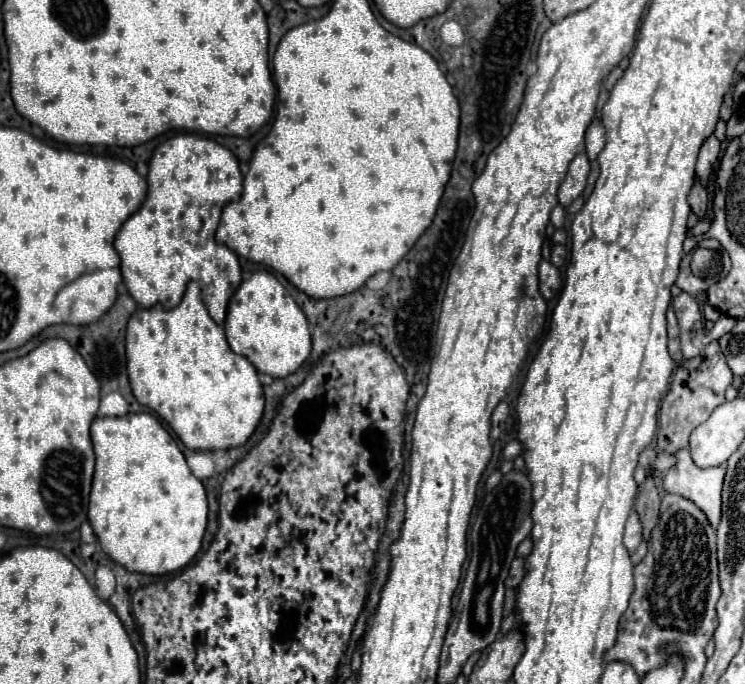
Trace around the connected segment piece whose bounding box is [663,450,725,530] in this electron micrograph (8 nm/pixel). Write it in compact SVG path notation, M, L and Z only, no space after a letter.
M679 450L677 464L667 470L663 488L669 494L679 494L707 516L713 530L719 528L721 522L721 486L723 486L723 468L709 468L707 472L693 464L689 450Z

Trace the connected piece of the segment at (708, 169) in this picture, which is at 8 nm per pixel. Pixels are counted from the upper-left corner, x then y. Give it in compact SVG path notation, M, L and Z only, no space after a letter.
M709 136L701 148L699 160L697 160L697 180L699 184L703 184L707 188L709 184L709 176L713 172L713 166L719 160L719 152L721 152L721 142L715 136Z

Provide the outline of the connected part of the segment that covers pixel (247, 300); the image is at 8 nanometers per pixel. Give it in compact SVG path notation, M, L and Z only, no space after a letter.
M267 270L255 272L233 294L227 308L225 334L235 354L245 356L259 372L271 378L287 378L303 366L311 352L311 334L305 314Z

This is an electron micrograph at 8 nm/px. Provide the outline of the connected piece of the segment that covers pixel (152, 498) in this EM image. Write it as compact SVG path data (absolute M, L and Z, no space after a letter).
M151 414L95 418L91 424L91 439L95 471L89 500L89 524L97 534L103 552L129 572L163 576L185 568L201 550L209 508L203 482L189 470L177 442Z

